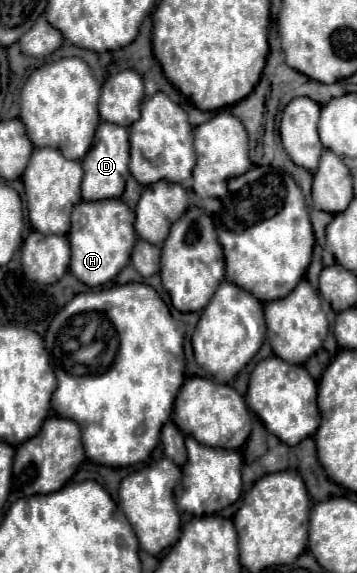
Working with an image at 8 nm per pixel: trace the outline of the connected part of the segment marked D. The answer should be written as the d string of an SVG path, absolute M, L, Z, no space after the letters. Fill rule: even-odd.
M102 121L98 125L98 131L94 135L92 149L82 159L84 179L82 179L82 199L84 201L98 201L98 199L110 199L110 197L122 197L126 179L130 175L128 171L128 159L130 159L130 143L128 143L128 129Z

